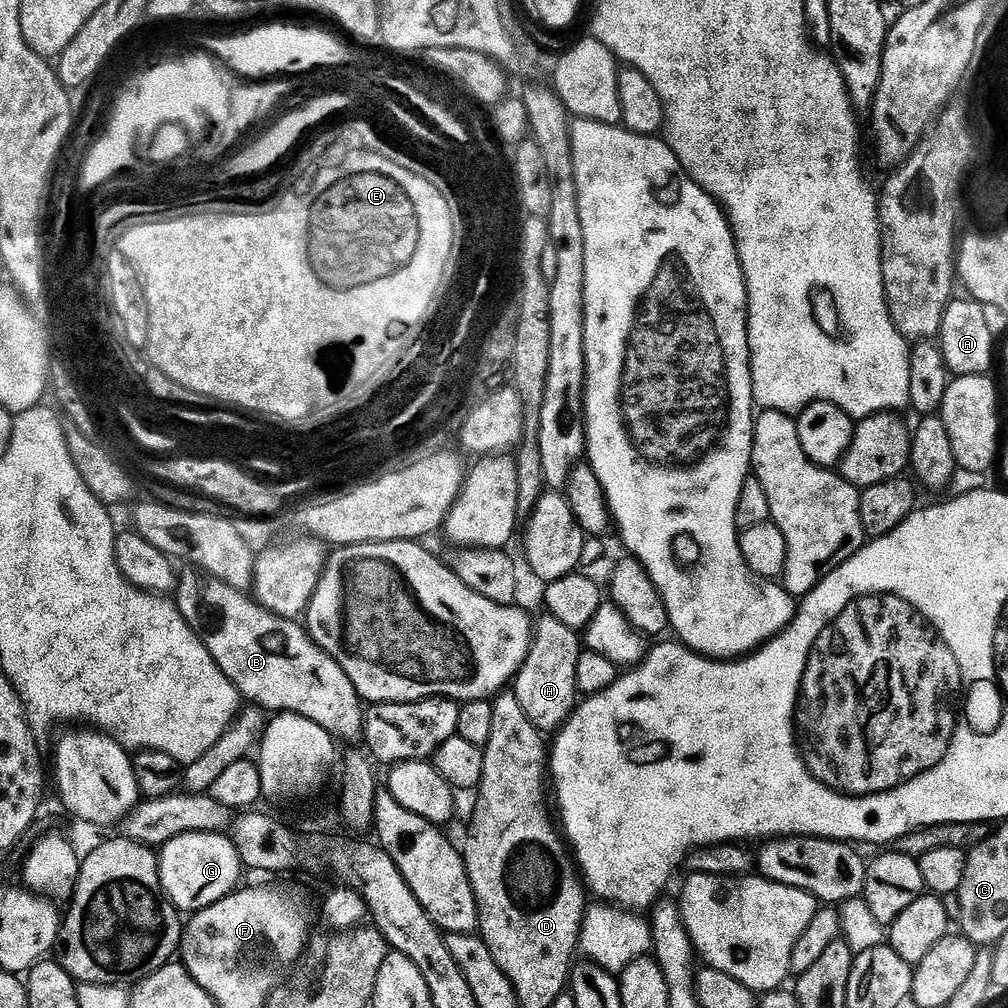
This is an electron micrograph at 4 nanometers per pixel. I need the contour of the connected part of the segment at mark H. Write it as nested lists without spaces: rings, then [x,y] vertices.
[[[544,618],[541,624],[539,621],[535,625],[528,656],[514,677],[514,693],[521,703],[522,710],[526,712],[526,718],[535,728],[559,729],[572,715],[578,703],[576,671],[581,651],[581,637],[573,629],[562,626],[551,618]]]

